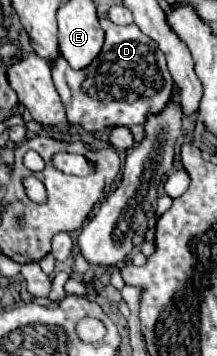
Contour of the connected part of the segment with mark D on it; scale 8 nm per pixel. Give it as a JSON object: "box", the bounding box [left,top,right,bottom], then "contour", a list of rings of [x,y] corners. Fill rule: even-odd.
{"box":[50,18,174,134],"contour":[[[108,18],[100,20],[106,42],[100,54],[84,70],[72,70],[62,56],[50,62],[56,92],[62,98],[68,120],[90,134],[106,132],[114,126],[144,124],[146,116],[158,114],[172,100],[174,80],[168,72],[164,52],[136,24],[118,26]]]}

